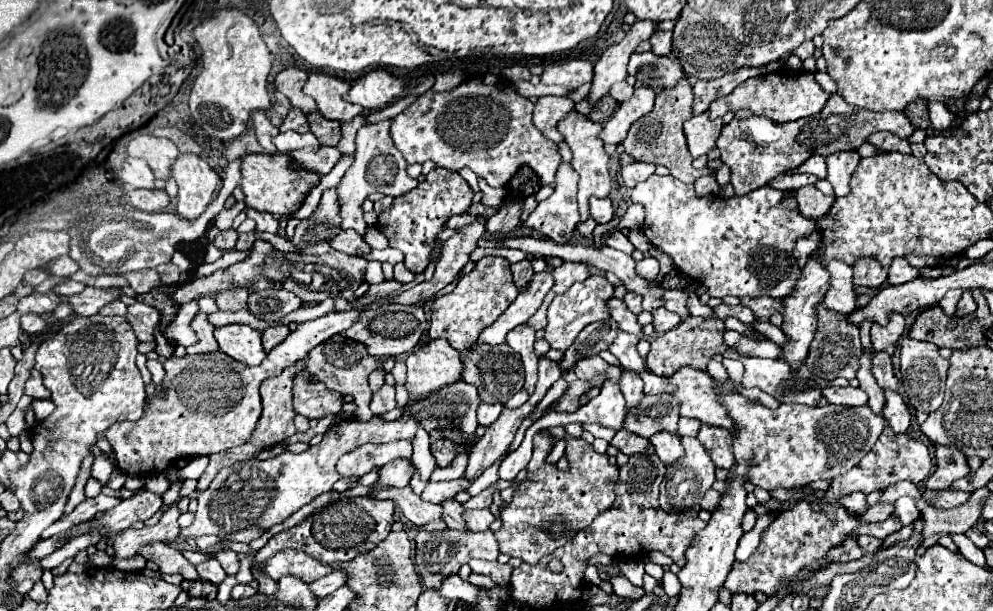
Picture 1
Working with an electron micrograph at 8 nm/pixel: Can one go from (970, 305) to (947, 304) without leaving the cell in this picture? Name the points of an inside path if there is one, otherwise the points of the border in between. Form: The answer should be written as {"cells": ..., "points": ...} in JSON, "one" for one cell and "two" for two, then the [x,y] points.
{"cells":"two","points":[[955,317],[955,311],[958,302],[960,301],[960,298],[963,296],[964,289]]}

